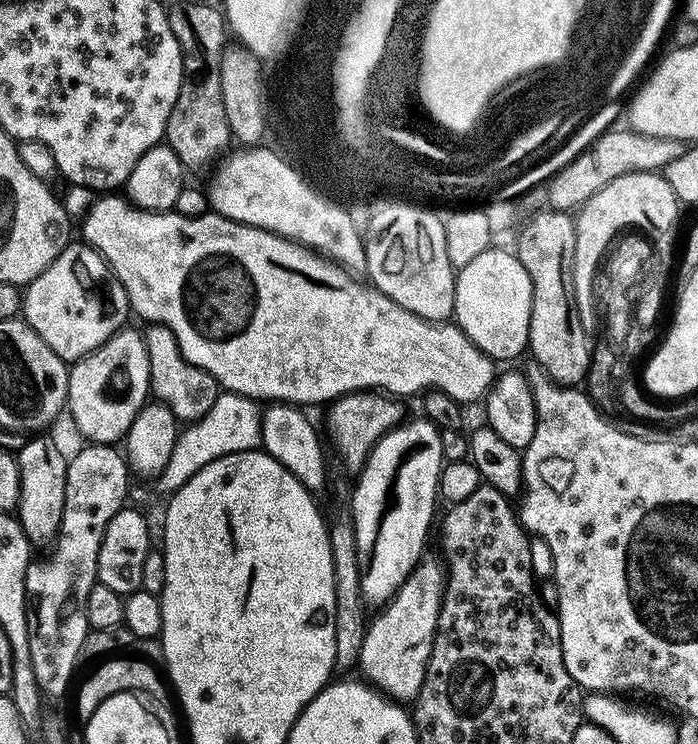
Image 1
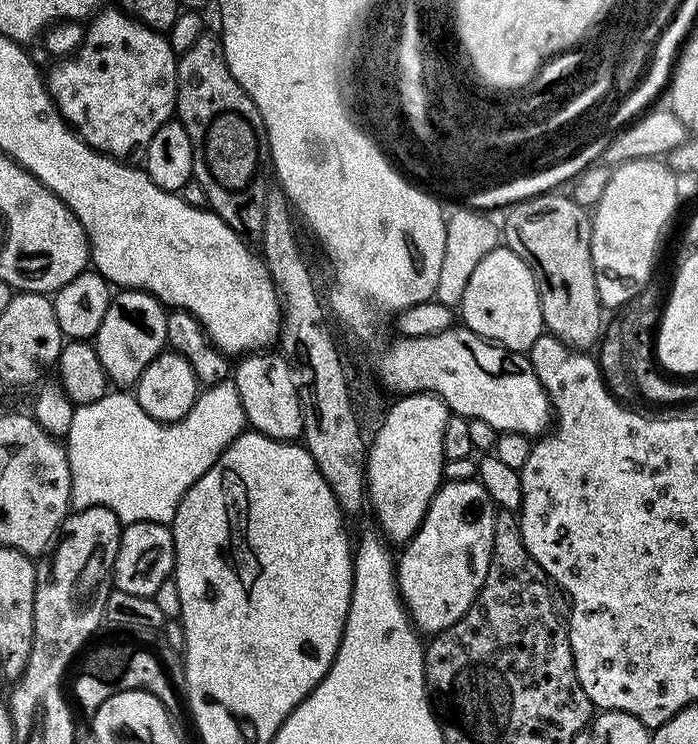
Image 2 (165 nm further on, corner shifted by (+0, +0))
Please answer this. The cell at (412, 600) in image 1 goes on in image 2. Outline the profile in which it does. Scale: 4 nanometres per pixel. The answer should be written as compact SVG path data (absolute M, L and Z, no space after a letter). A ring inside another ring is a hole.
M478 480L441 483L422 526L403 545L394 570L400 596L421 633L433 636L444 632L473 604L492 561L496 513L494 501Z

